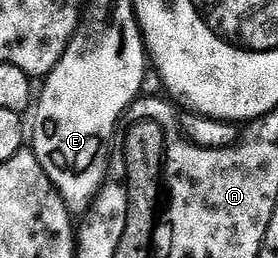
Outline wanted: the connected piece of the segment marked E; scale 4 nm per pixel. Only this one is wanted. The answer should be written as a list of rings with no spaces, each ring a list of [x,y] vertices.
[[[80,20],[75,36],[63,52],[57,67],[42,82],[43,94],[38,94],[33,105],[35,118],[29,121],[29,145],[41,163],[45,175],[59,190],[64,201],[87,203],[100,192],[104,184],[103,173],[95,164],[103,153],[103,144],[111,137],[115,123],[124,116],[128,106],[134,104],[143,89],[143,80],[149,73],[149,54],[143,44],[139,20],[131,23],[85,23]]]

